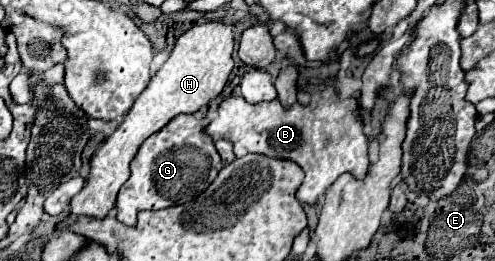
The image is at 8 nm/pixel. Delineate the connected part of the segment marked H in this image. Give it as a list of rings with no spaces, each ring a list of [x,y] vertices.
[[[207,22],[195,24],[187,32],[183,32],[169,56],[169,60],[159,68],[145,94],[137,98],[131,112],[125,116],[123,124],[111,134],[111,138],[101,146],[101,150],[91,158],[91,178],[87,186],[69,202],[69,214],[59,224],[57,230],[71,230],[79,218],[105,218],[113,206],[119,188],[129,178],[129,164],[135,158],[139,146],[157,130],[161,130],[171,118],[183,112],[197,112],[215,100],[229,82],[229,76],[235,68],[233,62],[235,48],[235,32],[231,24],[225,22]]]

